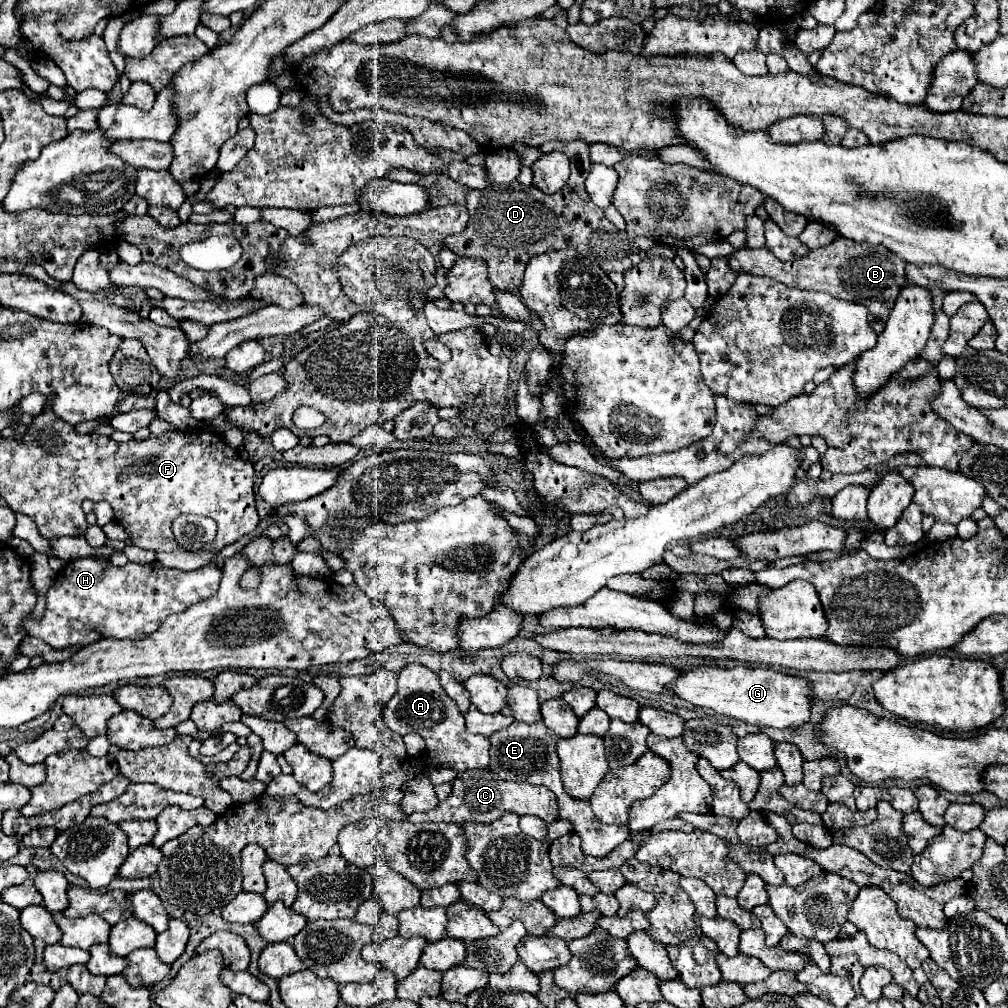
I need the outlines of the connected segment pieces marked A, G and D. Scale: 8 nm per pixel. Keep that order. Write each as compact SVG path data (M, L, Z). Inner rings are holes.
M408 664L398 674L398 692L384 708L384 722L396 734L416 732L426 740L426 758L432 766L472 770L488 766L490 742L484 736L474 736L464 726L456 702L440 688L438 676L422 664Z
M696 666L680 672L680 676L668 684L668 690L694 706L712 708L718 714L746 724L790 728L810 720L810 682L806 678L774 672L770 668Z
M582 140L574 142L548 142L542 148L562 150L570 156L572 174L566 184L566 190L556 194L544 194L536 186L524 186L518 182L512 184L496 184L486 190L470 190L466 194L466 208L470 212L470 222L462 234L446 236L444 246L452 250L458 258L480 258L488 266L488 278L496 288L516 290L522 272L532 256L550 250L576 248L578 252L588 252L592 260L596 260L604 272L620 272L624 274L630 262L630 244L624 232L620 232L592 200L588 200L588 192L584 188L584 180L590 172L592 162L588 160L588 144Z

